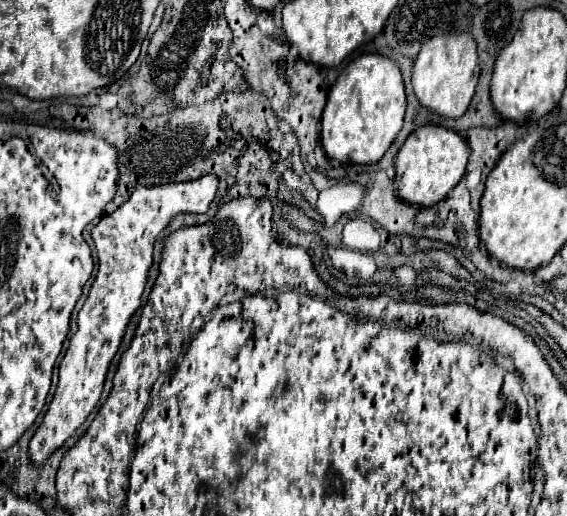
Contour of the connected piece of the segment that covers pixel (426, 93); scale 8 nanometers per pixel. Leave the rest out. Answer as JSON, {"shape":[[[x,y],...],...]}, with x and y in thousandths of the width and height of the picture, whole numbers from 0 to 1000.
{"shape":[[[795,62],[774,66],[757,74],[732,116],[728,128],[728,174],[739,198],[764,217],[810,229],[820,221],[845,155],[845,109],[841,109],[841,81],[827,62]]]}

